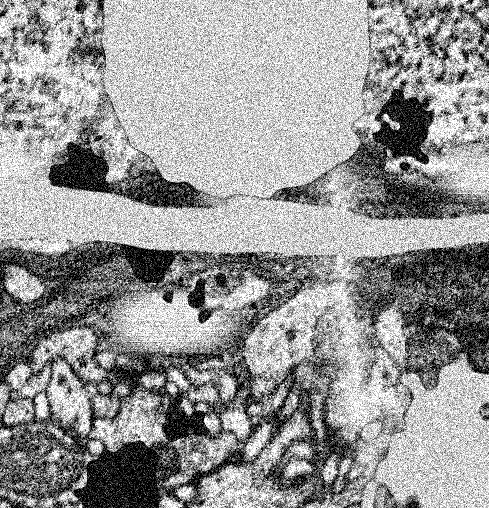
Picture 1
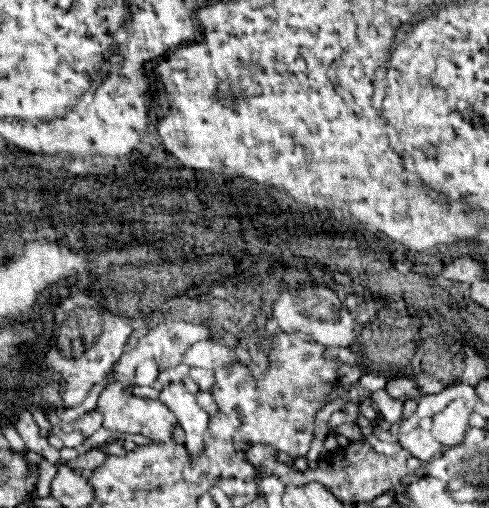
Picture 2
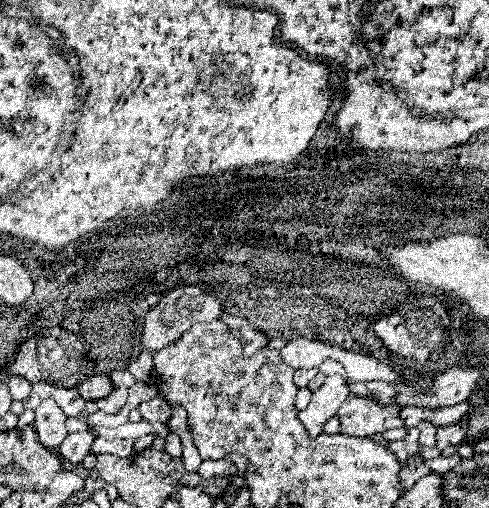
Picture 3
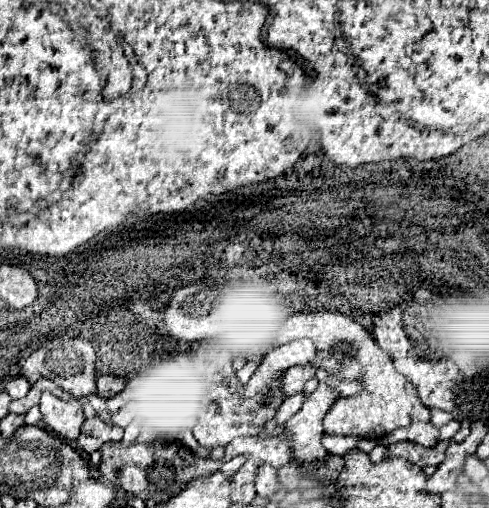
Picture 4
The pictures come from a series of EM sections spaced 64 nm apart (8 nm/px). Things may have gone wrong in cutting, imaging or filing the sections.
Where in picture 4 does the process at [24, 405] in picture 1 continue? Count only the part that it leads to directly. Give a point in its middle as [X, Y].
[10, 424]

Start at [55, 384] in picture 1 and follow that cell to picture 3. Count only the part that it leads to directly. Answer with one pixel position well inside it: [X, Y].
[50, 425]

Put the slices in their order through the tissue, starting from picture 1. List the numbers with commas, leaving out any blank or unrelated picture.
1, 4, 2, 3

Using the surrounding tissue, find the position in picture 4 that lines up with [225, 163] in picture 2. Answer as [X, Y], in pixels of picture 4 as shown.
[246, 165]

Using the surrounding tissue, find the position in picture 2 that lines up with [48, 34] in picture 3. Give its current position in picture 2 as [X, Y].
[423, 32]

